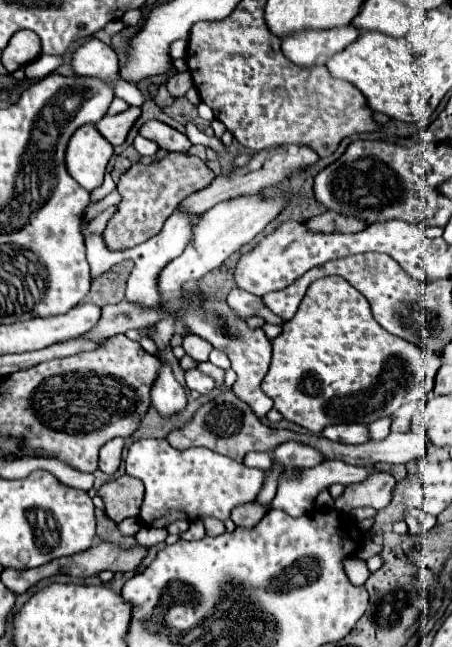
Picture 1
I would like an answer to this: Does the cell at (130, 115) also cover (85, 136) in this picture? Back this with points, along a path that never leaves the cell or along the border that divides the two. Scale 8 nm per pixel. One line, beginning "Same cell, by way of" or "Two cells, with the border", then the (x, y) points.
Two cells, with the border (93, 124), (98, 133), (110, 145), (115, 147)

